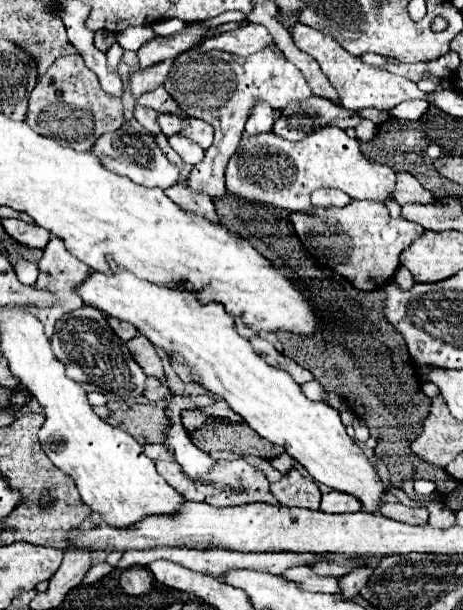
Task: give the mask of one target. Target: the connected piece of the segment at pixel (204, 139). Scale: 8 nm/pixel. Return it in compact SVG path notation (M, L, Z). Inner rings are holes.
M195 117L185 119L185 127L179 131L179 135L189 137L197 145L201 145L203 149L209 149L213 143L213 127L209 127L205 121L195 119Z

